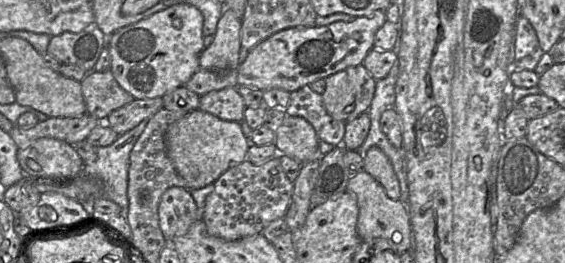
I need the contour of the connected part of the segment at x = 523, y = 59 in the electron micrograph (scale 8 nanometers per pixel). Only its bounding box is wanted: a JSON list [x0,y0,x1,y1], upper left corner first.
[513,16,544,71]

